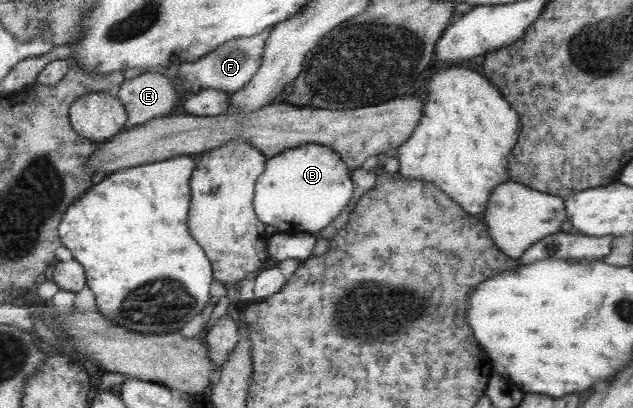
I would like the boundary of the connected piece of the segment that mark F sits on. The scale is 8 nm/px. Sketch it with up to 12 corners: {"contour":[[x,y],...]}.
{"contour":[[269,30],[180,63],[181,85],[229,96],[262,65]]}

